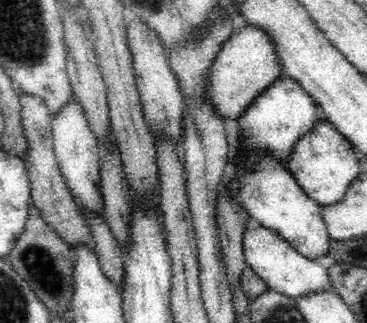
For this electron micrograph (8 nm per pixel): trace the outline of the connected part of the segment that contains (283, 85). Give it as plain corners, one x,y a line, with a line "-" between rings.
284,76
276,79
271,87
268,87
262,95
256,98
254,103
243,112
243,115
232,123
232,126
250,128
248,133
256,145
268,146
268,149
272,149
272,153
276,154
276,157
282,157
286,161
293,152
297,138
305,133
316,120
320,120
318,105
311,100
311,96
304,91
298,81

